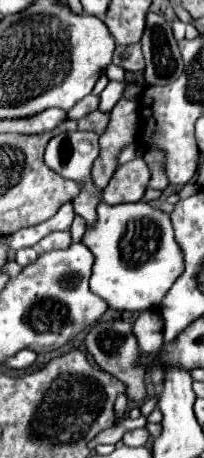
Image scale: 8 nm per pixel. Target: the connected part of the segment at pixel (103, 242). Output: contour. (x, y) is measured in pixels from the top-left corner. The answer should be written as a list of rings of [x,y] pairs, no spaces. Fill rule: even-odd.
[[[139,201],[117,206],[101,202],[95,224],[87,226],[83,240],[95,256],[91,274],[91,292],[107,300],[113,310],[149,310],[157,308],[183,272],[183,254],[175,242],[169,214]]]

